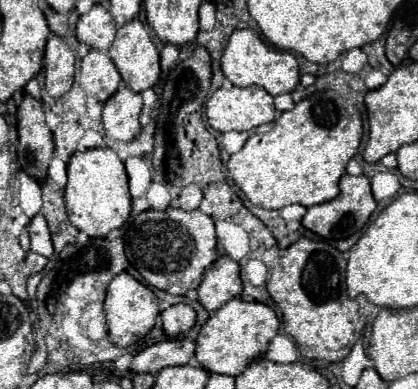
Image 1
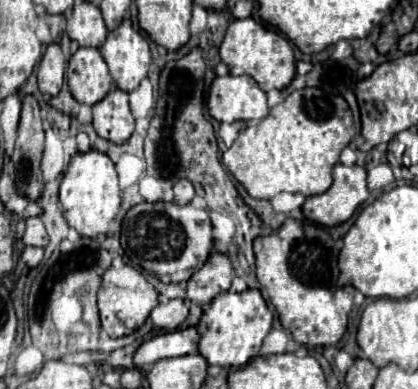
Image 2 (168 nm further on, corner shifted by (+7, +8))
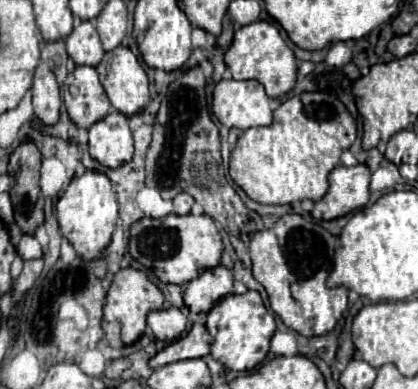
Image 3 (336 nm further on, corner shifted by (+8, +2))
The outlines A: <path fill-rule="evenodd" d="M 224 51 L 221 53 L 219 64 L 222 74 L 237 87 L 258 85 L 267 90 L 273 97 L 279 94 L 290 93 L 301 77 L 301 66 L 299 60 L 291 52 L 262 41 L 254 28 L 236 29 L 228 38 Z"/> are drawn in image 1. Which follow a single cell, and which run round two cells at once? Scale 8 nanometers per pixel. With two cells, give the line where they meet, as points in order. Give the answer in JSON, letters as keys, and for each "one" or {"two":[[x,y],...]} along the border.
{"A":"one"}

